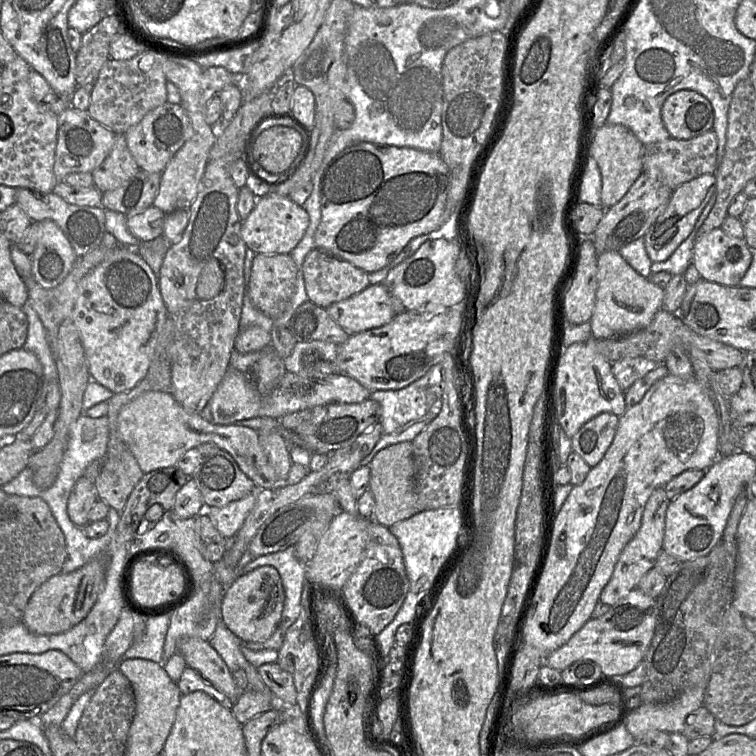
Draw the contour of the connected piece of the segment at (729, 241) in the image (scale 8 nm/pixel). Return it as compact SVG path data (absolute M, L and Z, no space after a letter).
M715 228L704 234L702 237L696 237L693 247L692 264L698 270L703 280L718 283L724 286L738 286L741 279L749 269L752 262L752 249L747 245L745 239L730 236L721 228Z

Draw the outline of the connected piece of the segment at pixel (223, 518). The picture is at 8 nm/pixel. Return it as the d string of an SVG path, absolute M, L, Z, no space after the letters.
M252 493L222 508L214 507L209 517L218 532L224 538L230 538L242 527L255 503L256 493Z

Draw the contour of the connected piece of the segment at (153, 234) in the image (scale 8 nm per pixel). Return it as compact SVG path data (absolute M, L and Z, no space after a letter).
M152 205L141 213L127 216L127 227L141 242L147 242L163 235L165 218L166 214Z

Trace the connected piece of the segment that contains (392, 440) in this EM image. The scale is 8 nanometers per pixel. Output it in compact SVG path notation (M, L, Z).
M432 366L420 379L399 390L377 390L370 393L369 399L381 406L379 423L382 435L373 450L361 461L361 466L368 465L378 452L400 442L410 441L422 432L439 414L442 407L442 366Z

